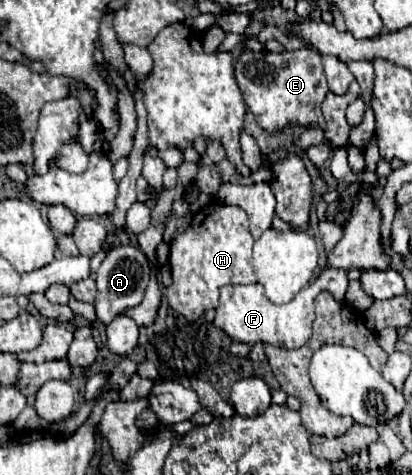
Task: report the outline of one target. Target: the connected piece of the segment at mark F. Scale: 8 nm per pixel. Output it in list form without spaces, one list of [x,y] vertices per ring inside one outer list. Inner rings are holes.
[[[328,267],[322,271],[322,275],[310,285],[304,287],[290,303],[276,305],[264,295],[264,287],[260,283],[254,285],[226,285],[220,289],[220,305],[216,309],[214,327],[222,329],[232,341],[254,345],[258,341],[270,343],[284,349],[298,349],[308,343],[312,335],[312,321],[314,321],[314,297],[328,289],[338,302],[345,301],[348,277],[344,269]]]

